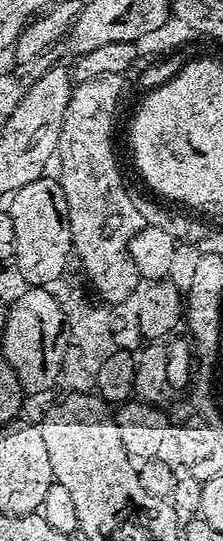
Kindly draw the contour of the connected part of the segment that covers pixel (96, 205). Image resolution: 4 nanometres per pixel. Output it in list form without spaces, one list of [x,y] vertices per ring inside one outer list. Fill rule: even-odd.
[[[98,75],[98,79],[79,82],[70,95],[70,103],[66,103],[62,135],[56,144],[56,157],[60,161],[58,180],[62,195],[66,195],[72,251],[89,283],[104,300],[101,302],[109,306],[137,292],[142,281],[138,267],[128,254],[128,244],[144,229],[145,223],[134,203],[130,203],[129,186],[124,185],[112,150],[112,124],[116,121],[116,104],[124,80],[121,75]]]

